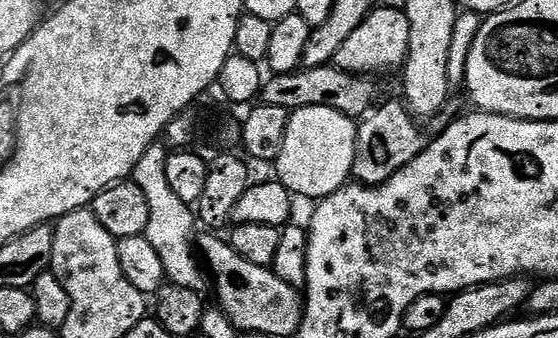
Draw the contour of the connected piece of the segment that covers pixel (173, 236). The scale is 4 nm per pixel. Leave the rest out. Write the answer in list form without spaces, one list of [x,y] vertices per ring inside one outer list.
[[[160,144],[148,146],[146,152],[142,152],[142,160],[138,160],[134,171],[134,180],[138,184],[138,188],[142,188],[142,193],[146,196],[146,204],[150,204],[150,224],[146,237],[150,240],[150,244],[154,244],[154,249],[158,252],[159,259],[162,260],[165,279],[171,285],[200,292],[203,291],[206,274],[198,261],[198,254],[193,243],[191,246],[188,242],[180,242],[182,204],[178,200],[178,196],[174,196],[174,192],[170,192],[170,184],[166,181],[166,160],[169,151],[163,145],[161,146]]]

